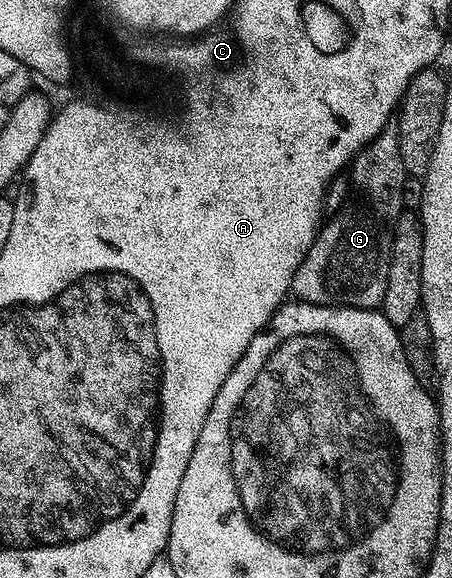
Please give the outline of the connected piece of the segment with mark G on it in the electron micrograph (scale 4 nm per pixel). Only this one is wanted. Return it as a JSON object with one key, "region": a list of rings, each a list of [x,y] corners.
{"region":[[[368,147],[355,154],[349,166],[351,197],[349,193],[349,200],[336,212],[340,213],[320,228],[301,267],[297,267],[291,293],[299,296],[300,302],[312,307],[345,309],[378,310],[382,306],[389,242],[393,222],[400,216],[399,208],[403,205],[405,174],[398,152],[374,153],[373,150]]]}

